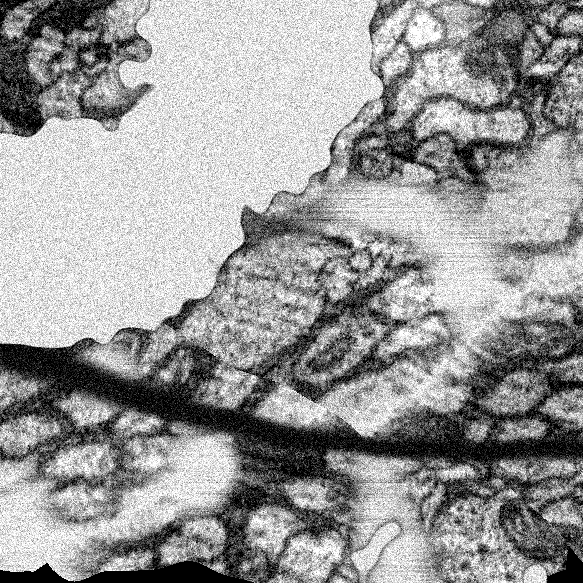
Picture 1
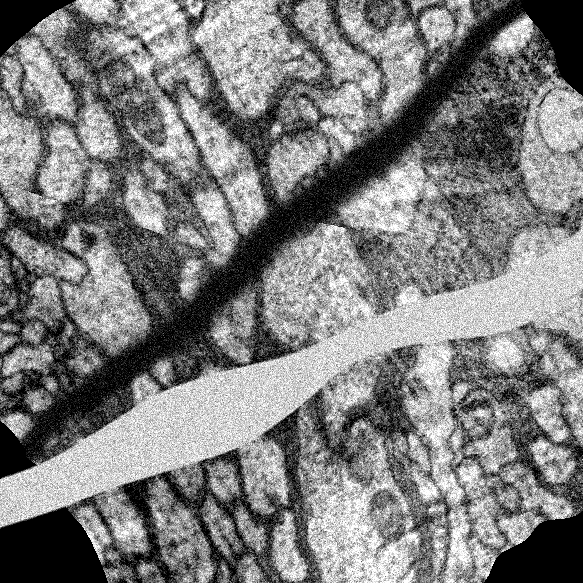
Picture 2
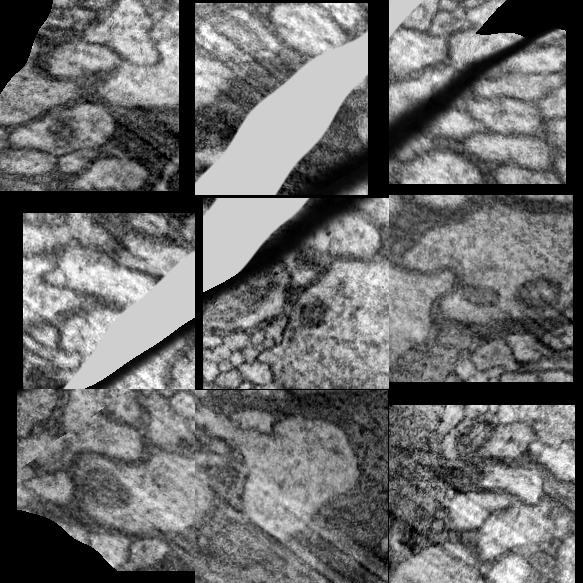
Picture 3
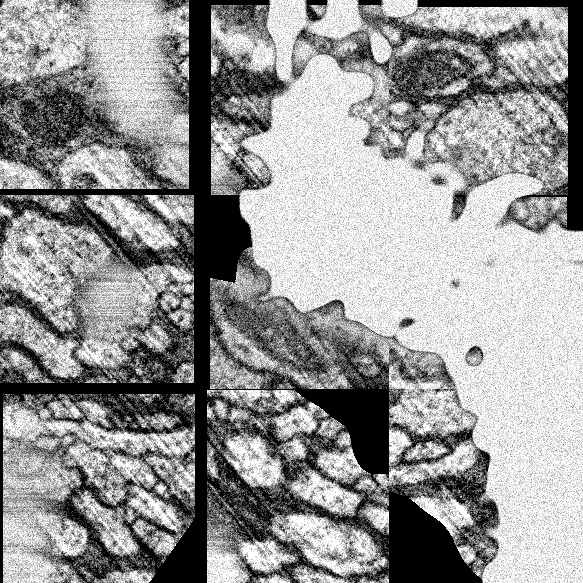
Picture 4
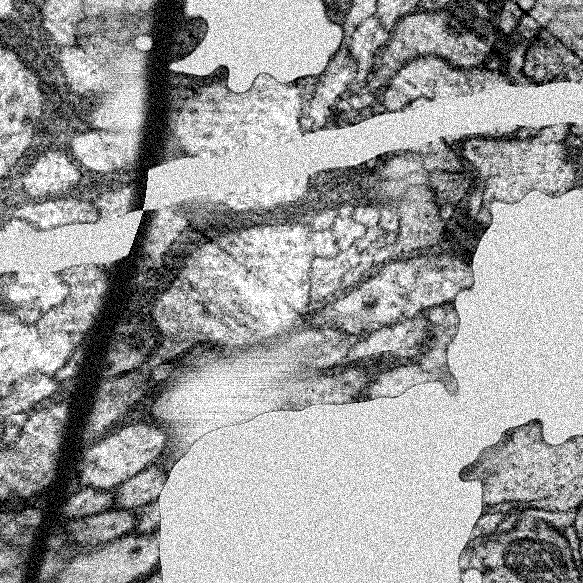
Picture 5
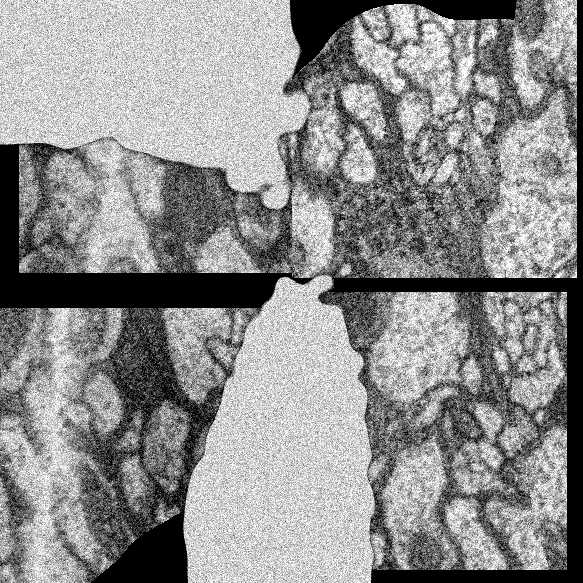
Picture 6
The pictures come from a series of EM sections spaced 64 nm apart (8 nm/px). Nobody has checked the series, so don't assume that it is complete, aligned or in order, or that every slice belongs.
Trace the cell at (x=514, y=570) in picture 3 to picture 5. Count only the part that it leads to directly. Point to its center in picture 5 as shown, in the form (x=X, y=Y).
(x=84, y=68)

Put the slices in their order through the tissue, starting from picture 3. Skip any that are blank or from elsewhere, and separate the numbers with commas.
3, 6, 4, 2, 1, 5

